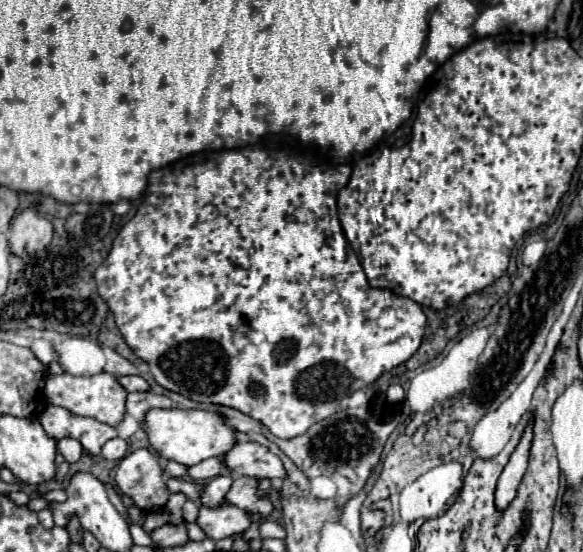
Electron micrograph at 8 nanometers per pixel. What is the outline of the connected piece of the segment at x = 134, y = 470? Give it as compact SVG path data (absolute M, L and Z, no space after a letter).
M148 449L132 451L120 461L116 485L120 493L128 495L142 511L164 507L170 497L162 467Z

